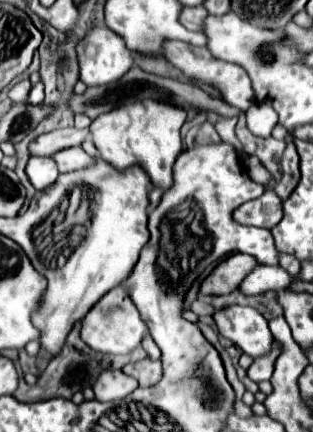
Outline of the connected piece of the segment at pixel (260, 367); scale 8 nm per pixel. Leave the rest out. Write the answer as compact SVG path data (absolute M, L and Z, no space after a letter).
M274 340L272 342L272 350L260 358L254 358L252 366L248 368L248 376L254 380L254 382L262 382L262 380L268 380L272 378L272 372L274 372L274 362L278 358L278 354L282 352L280 344Z

